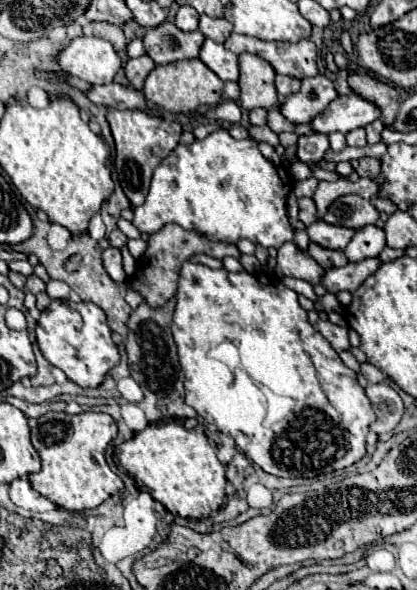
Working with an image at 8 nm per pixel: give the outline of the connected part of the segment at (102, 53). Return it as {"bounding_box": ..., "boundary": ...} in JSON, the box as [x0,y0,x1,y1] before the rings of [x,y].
{"bounding_box":[55,37,121,85],"boundary":[[[75,37],[67,47],[57,53],[55,63],[73,77],[91,85],[111,83],[121,67],[119,55],[109,41],[99,37]]]}

